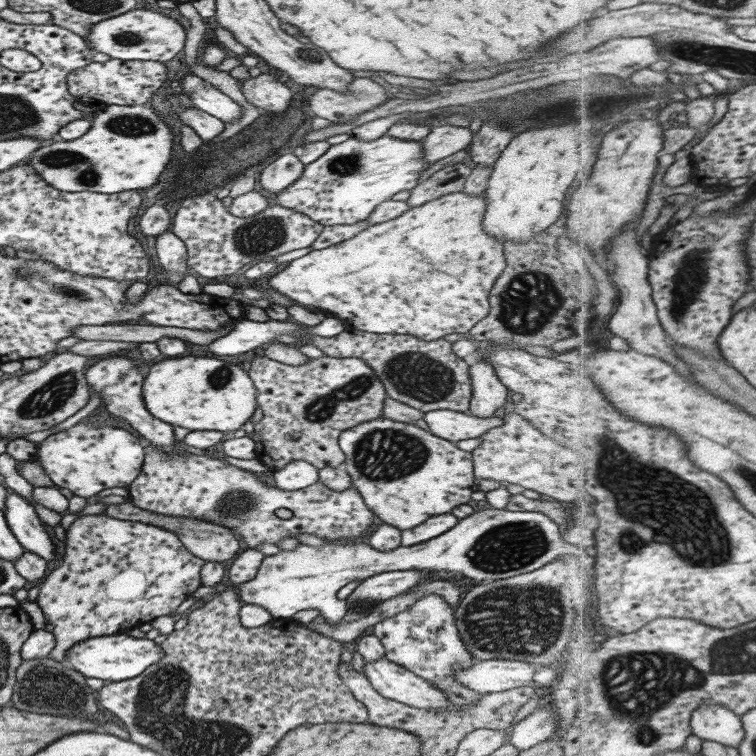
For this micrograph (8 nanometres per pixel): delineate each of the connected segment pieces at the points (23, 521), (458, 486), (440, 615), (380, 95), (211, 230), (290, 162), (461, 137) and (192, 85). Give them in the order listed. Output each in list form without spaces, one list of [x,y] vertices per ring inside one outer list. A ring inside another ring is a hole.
[[[10,490],[4,514],[12,534],[25,550],[42,556],[48,562],[56,558],[56,546],[44,528],[45,523],[40,521],[34,506],[26,498]]]
[[[380,416],[342,431],[339,447],[345,454],[344,464],[351,477],[351,486],[360,492],[364,504],[382,522],[401,531],[467,504],[470,494],[476,490],[471,452],[461,450],[453,442],[434,436],[414,423]]]
[[[426,594],[408,610],[374,624],[370,632],[376,635],[385,648],[385,657],[404,669],[432,682],[449,697],[451,706],[470,706],[481,700],[480,694],[456,683],[455,673],[474,665],[476,659],[466,650],[460,638],[454,616],[455,606],[448,606],[438,594]]]
[[[354,77],[346,94],[330,88],[318,89],[310,96],[310,110],[333,122],[350,121],[388,101],[385,88],[370,77]]]
[[[210,193],[186,198],[180,204],[180,208],[174,216],[171,230],[187,248],[187,266],[190,273],[206,278],[215,278],[216,280],[220,280],[224,275],[234,276],[244,266],[248,266],[250,269],[252,264],[256,265],[262,261],[268,261],[269,258],[274,259],[278,255],[290,252],[290,250],[311,246],[325,228],[308,216],[290,211],[279,205],[270,206],[256,217],[249,218],[237,218],[228,211],[223,203]]]
[[[287,153],[278,157],[260,173],[260,184],[264,193],[281,192],[302,175],[305,164],[294,153]]]
[[[448,123],[434,127],[422,140],[422,158],[434,164],[458,150],[467,148],[473,139],[469,127],[457,127]]]
[[[191,71],[179,81],[181,85],[178,90],[190,95],[194,107],[226,124],[236,124],[242,118],[243,108],[236,101]]]

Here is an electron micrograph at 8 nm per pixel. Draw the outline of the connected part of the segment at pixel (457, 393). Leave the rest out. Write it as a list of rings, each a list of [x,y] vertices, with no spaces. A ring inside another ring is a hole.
[[[351,328],[331,338],[311,336],[307,341],[326,356],[364,360],[384,385],[388,397],[423,413],[435,408],[466,413],[470,408],[473,395],[470,361],[458,358],[452,344],[444,339],[425,342],[411,335],[373,335]]]

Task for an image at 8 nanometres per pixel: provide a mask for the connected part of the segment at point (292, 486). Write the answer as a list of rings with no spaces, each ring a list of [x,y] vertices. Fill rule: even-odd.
[[[292,460],[274,473],[275,486],[286,492],[302,490],[319,481],[319,471],[304,460]]]

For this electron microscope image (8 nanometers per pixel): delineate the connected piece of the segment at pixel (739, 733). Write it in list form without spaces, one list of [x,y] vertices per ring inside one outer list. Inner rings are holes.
[[[722,705],[701,707],[693,715],[693,734],[703,741],[740,748],[747,738],[745,722],[736,712]]]

